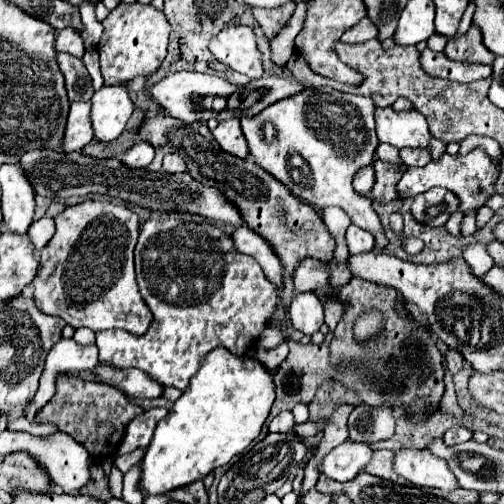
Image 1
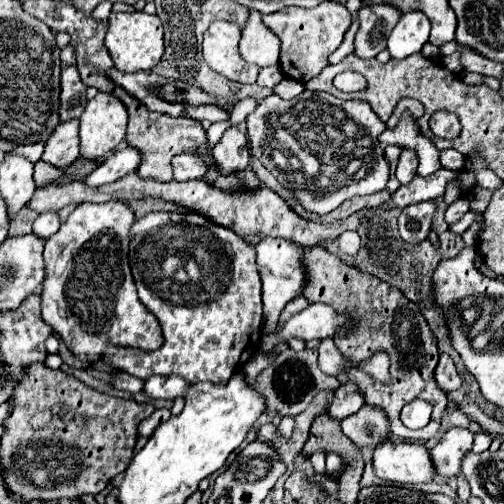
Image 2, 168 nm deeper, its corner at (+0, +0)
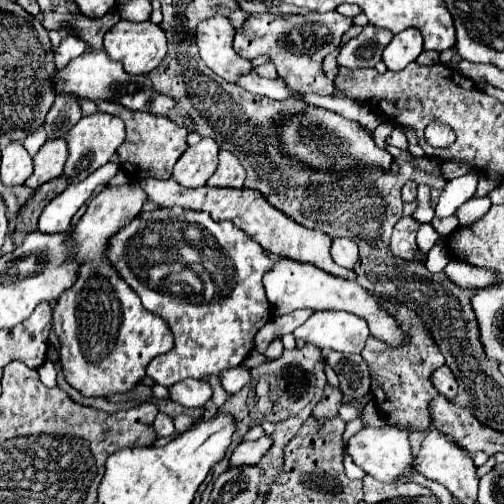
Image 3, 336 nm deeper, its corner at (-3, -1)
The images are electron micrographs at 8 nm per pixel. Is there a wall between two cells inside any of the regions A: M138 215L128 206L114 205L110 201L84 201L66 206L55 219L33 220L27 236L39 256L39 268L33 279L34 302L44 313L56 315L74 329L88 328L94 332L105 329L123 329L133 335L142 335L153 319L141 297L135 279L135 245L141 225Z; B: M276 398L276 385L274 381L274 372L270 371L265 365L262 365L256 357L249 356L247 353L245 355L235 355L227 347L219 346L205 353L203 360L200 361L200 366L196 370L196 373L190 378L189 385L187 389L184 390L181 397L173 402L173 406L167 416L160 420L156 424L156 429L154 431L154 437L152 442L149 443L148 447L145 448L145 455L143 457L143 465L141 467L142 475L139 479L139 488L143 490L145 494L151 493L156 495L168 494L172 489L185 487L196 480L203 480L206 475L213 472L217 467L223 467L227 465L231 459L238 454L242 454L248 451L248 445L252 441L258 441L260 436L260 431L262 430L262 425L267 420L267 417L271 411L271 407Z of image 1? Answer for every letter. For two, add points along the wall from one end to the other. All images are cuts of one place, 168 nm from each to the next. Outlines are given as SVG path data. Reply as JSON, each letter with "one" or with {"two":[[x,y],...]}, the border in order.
{"A":{"two":[[54,219],[53,234],[38,253]]},"B":"one"}

